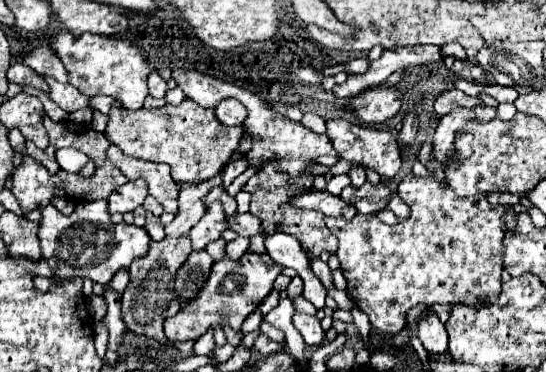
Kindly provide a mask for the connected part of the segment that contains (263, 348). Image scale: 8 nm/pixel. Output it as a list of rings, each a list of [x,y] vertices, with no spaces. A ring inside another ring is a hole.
[[[263,333],[257,337],[257,341],[255,341],[255,345],[253,345],[261,355],[269,355],[269,353],[275,353],[275,349],[283,349],[283,345],[279,345],[279,343],[275,343],[275,341],[271,341],[269,337],[265,337]]]

